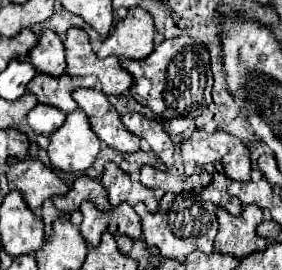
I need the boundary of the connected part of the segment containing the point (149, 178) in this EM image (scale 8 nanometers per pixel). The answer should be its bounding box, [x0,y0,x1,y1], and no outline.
[140,166,156,190]

